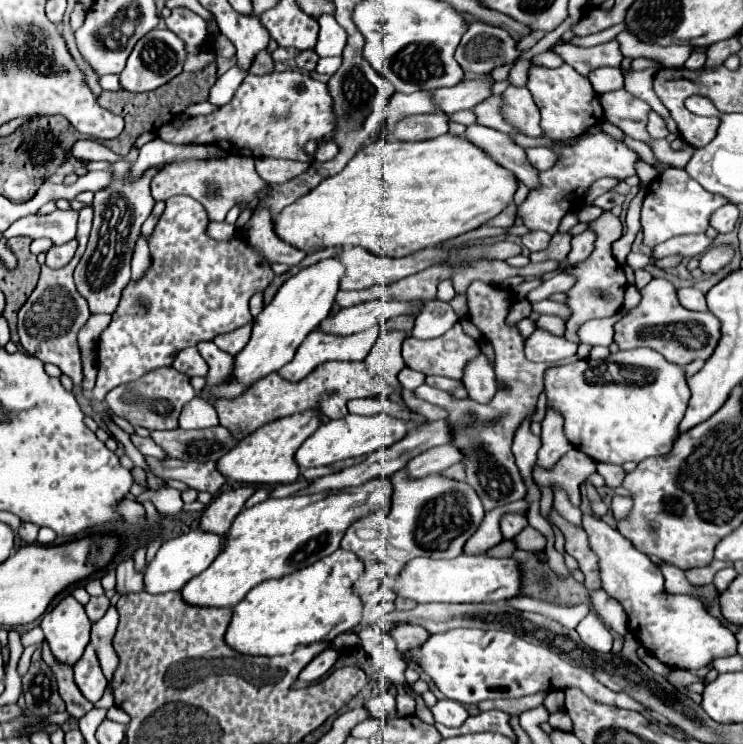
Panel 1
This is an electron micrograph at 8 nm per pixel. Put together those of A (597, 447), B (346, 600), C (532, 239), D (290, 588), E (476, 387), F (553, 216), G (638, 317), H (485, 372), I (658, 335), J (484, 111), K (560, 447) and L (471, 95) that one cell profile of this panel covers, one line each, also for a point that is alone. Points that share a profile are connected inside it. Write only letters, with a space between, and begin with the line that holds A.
A
B D
C
E H
F
G I
J
K
L

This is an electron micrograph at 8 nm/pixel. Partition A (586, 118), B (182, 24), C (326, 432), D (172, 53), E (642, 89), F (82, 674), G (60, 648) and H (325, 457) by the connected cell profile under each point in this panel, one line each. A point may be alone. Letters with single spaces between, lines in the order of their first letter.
A
B
C H
D
E
F
G

